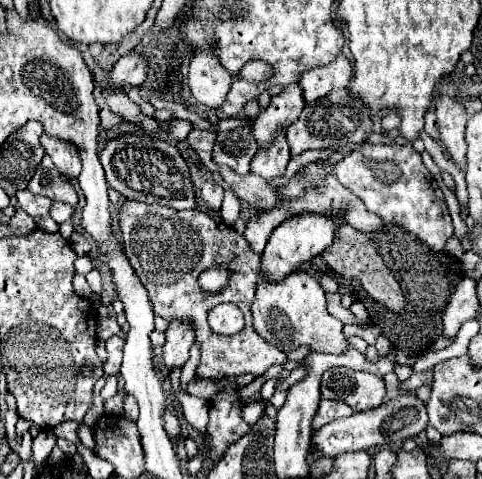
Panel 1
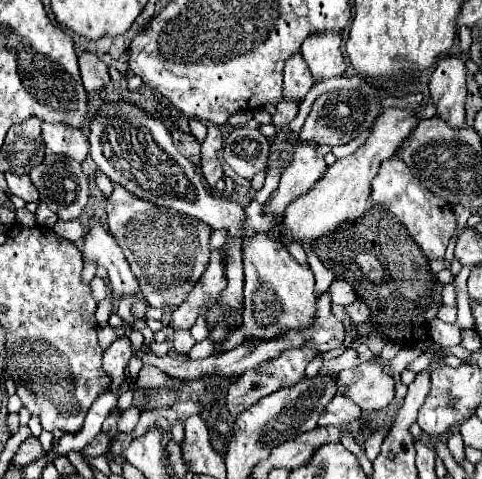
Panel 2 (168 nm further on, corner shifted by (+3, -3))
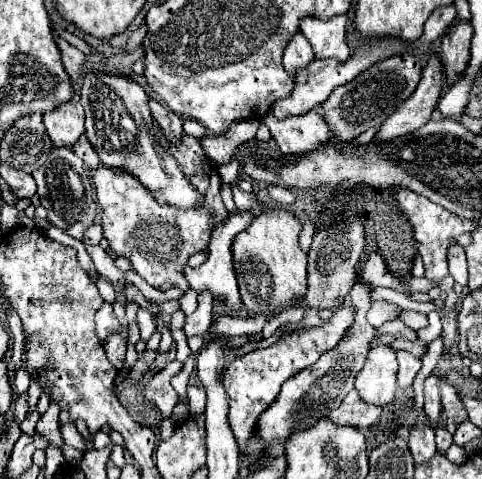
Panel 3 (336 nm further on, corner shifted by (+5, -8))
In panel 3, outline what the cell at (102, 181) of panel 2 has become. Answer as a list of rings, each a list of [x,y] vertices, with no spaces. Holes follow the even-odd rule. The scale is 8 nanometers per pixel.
[[[85,134],[81,136],[81,142],[77,144],[77,148],[73,148],[73,152],[85,162],[85,166],[87,166],[89,170],[95,170],[97,166],[101,166],[101,162],[97,160],[97,154],[93,152],[93,146],[91,146],[89,140],[85,138]]]

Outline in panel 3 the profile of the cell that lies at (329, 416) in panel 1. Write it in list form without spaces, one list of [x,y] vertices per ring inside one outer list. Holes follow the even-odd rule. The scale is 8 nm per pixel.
[[[351,390],[349,396],[341,402],[339,408],[329,412],[329,420],[339,426],[353,426],[359,430],[365,430],[373,426],[381,416],[381,408],[373,404],[365,404],[361,396],[357,396],[357,390]]]

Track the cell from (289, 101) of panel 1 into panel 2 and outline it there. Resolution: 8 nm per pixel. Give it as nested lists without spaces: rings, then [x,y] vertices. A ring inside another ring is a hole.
[[[299,51],[287,59],[283,73],[285,73],[283,89],[287,99],[295,99],[295,97],[303,99],[307,91],[313,87],[311,73],[307,71],[307,63],[303,63],[303,55],[299,55]]]

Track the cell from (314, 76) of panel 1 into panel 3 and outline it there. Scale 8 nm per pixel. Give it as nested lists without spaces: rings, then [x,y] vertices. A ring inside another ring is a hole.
[[[343,14],[327,22],[305,18],[301,22],[301,32],[313,46],[317,60],[335,58],[337,62],[345,62],[351,56],[351,50],[345,42],[345,34],[347,34],[345,26],[347,26],[347,16]]]

